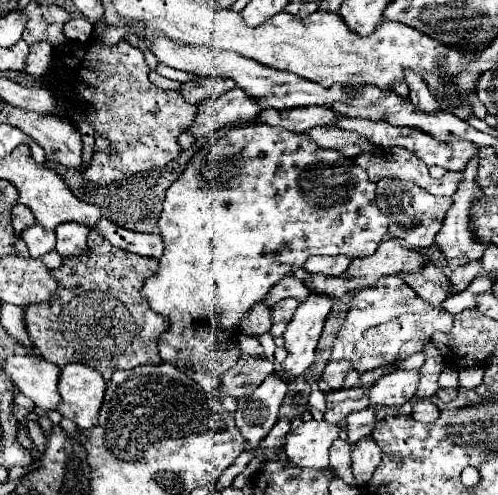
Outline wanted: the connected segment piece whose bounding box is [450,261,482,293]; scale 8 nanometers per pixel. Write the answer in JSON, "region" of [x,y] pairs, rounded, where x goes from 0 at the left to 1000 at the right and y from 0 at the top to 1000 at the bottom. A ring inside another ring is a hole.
{"region":[[[952,527],[948,535],[940,531],[936,539],[920,539],[916,547],[908,547],[908,556],[904,556],[904,588],[908,592],[932,588],[948,572],[952,552],[960,552],[964,539],[968,539],[968,531],[964,527]]]}

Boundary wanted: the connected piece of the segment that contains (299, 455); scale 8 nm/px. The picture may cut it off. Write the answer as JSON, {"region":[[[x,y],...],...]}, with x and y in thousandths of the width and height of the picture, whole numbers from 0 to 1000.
{"region":[[[631,846],[608,853],[594,867],[582,867],[570,899],[578,931],[622,947],[659,943],[659,907],[667,891],[679,887],[679,875],[683,859]]]}

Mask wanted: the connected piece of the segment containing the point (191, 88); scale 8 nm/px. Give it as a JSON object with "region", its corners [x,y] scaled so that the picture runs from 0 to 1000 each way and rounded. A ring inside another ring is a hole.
{"region":[[[398,156],[394,164],[369,168],[361,176],[365,196],[386,208],[386,212],[402,212],[414,200],[430,200],[462,180],[470,180],[474,168],[466,160],[442,160],[442,156]]]}

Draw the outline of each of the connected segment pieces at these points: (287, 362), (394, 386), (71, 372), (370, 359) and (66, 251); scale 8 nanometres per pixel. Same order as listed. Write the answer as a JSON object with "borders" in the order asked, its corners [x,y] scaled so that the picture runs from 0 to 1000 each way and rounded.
{"borders":[[[[622,592],[622,600],[598,616],[586,648],[578,653],[566,677],[578,721],[566,729],[566,758],[554,754],[554,762],[582,770],[606,758],[631,733],[635,697],[655,636],[663,632],[663,620],[667,620],[667,604],[639,592]]],[[[795,745],[771,758],[763,770],[755,770],[747,782],[739,782],[743,814],[767,822],[803,822],[831,802],[839,770],[843,770],[839,745],[827,749]]],[[[137,733],[120,749],[116,794],[124,814],[112,830],[120,830],[124,842],[149,846],[161,867],[193,863],[209,786],[213,770],[201,754],[161,733]]],[[[771,560],[751,580],[727,584],[711,596],[703,628],[667,701],[663,729],[647,766],[667,790],[687,786],[691,762],[703,749],[743,749],[759,737],[787,733],[799,721],[819,721],[831,709],[851,705],[851,689],[863,689],[876,669],[900,673],[908,665],[908,636],[888,620],[867,620],[807,560]]],[[[129,451],[112,459],[112,507],[129,519],[157,519],[161,511],[177,507],[173,479],[181,463],[161,451]]]]}

